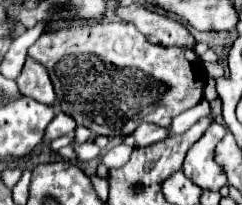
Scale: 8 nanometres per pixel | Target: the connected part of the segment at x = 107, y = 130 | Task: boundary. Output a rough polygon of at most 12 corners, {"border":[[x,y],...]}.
{"border":[[130,22],[42,34],[60,108],[94,134],[202,100],[190,48]]}

